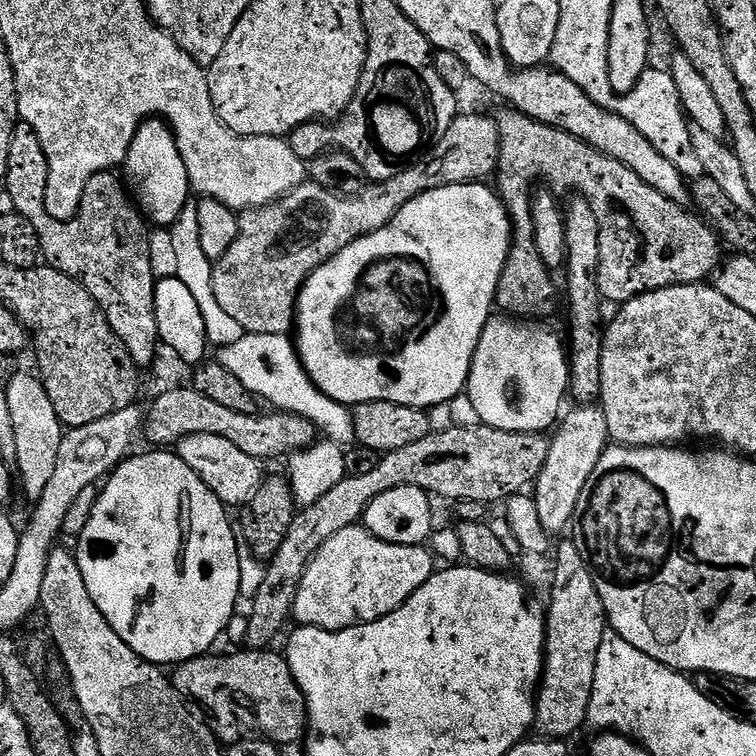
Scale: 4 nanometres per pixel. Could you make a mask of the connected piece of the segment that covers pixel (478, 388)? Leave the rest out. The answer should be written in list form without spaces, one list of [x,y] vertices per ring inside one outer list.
[[[493,314],[486,322],[466,385],[481,424],[498,430],[544,434],[561,419],[560,407],[570,392],[566,344],[540,324],[543,323],[511,314]]]

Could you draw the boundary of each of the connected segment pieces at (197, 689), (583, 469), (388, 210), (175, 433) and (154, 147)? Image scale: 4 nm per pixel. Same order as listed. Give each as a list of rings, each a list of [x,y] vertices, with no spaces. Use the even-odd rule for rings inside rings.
[[[232,650],[229,656],[205,654],[175,665],[177,692],[185,701],[201,704],[208,711],[207,723],[221,745],[237,744],[253,733],[277,746],[296,744],[299,740],[301,743],[305,739],[308,731],[306,698],[287,659],[272,651]]]
[[[576,406],[573,409],[569,416],[567,413],[559,421],[555,429],[556,437],[553,435],[550,440],[551,448],[550,454],[546,456],[546,466],[542,466],[542,474],[534,485],[538,518],[541,519],[542,526],[550,534],[569,531],[583,487],[586,486],[587,479],[598,465],[598,460],[602,458],[604,449],[610,444],[603,408]]]
[[[460,114],[450,126],[450,130],[442,134],[439,142],[429,148],[422,159],[402,170],[402,174],[394,174],[394,178],[369,183],[359,196],[340,196],[318,184],[305,182],[299,184],[293,192],[287,192],[281,200],[239,213],[240,232],[234,244],[212,265],[214,298],[218,298],[218,306],[222,306],[222,310],[226,310],[226,314],[230,314],[230,318],[234,318],[234,322],[238,322],[238,326],[242,326],[245,333],[289,335],[296,322],[296,299],[300,297],[300,292],[312,272],[337,256],[346,246],[350,246],[350,242],[374,230],[382,230],[382,226],[389,224],[394,214],[398,214],[398,210],[406,206],[406,202],[414,202],[414,198],[430,190],[438,190],[442,186],[487,181],[495,173],[499,157],[500,131],[495,119],[491,115]]]
[[[194,386],[170,390],[168,393],[162,394],[161,397],[152,400],[150,407],[152,410],[150,408],[146,414],[146,436],[148,432],[148,440],[152,443],[149,445],[152,446],[176,446],[181,440],[194,434],[218,434],[218,438],[226,438],[229,442],[234,442],[234,446],[238,446],[238,450],[250,454],[250,458],[269,462],[268,460],[274,459],[275,456],[288,458],[294,452],[301,452],[305,448],[311,447],[318,440],[316,427],[306,418],[291,416],[288,412],[279,410],[269,411],[269,416],[238,414],[238,410],[229,410],[226,406],[221,406],[219,402],[213,402],[211,398],[206,398],[206,394],[202,394]]]
[[[153,118],[140,125],[138,134],[134,134],[134,142],[130,142],[130,150],[128,157],[124,159],[122,172],[145,221],[161,229],[171,229],[190,202],[190,185],[186,174],[186,162],[182,162],[182,154],[176,145],[176,135],[163,120]]]

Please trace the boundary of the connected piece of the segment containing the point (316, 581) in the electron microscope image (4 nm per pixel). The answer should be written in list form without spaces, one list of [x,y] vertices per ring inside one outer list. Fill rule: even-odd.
[[[363,526],[338,530],[317,550],[306,566],[306,574],[302,574],[292,611],[295,623],[340,632],[355,624],[380,620],[402,607],[430,579],[434,571],[432,560],[433,553],[427,547],[382,542]]]

